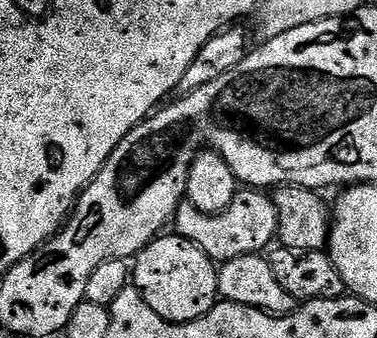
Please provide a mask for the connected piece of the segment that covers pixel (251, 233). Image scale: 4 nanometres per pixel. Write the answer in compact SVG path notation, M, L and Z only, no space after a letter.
M241 188L235 200L231 200L231 204L221 214L199 212L199 208L182 204L175 215L175 230L180 237L196 244L215 264L230 262L235 260L235 256L261 254L274 245L277 237L277 209L268 193L257 188Z

